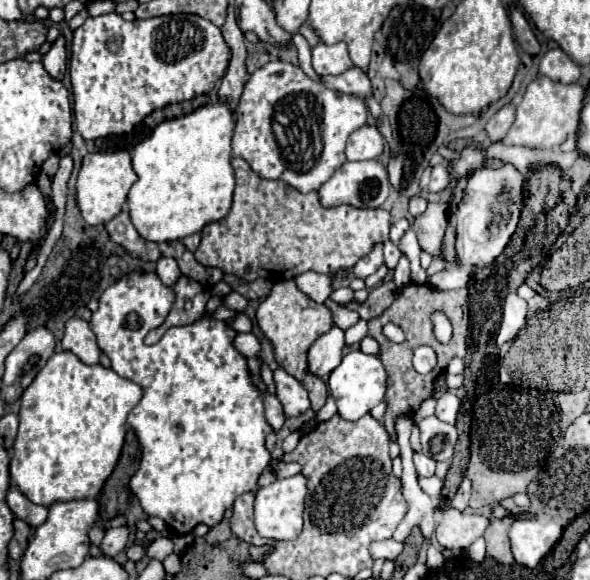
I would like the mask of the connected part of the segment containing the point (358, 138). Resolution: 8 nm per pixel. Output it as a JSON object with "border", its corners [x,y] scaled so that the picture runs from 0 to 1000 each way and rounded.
{"border":[[[617,214],[600,224],[586,245],[586,272],[590,276],[631,276],[641,272],[651,259],[651,238],[641,217]]]}

